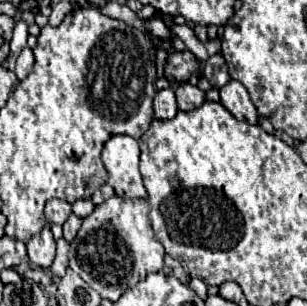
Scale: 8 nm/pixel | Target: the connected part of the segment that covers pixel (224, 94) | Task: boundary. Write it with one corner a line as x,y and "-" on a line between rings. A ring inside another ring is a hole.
228,81
224,87
220,87
222,105
236,115
236,119
244,119
248,123
258,123
258,111
254,103
250,101
250,95
246,87
240,81

